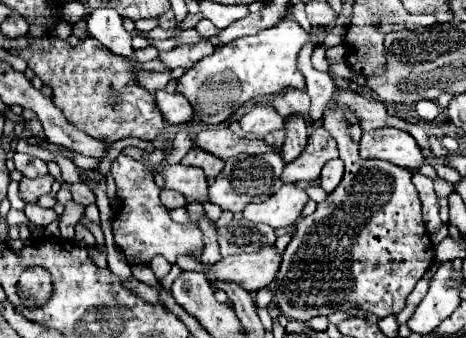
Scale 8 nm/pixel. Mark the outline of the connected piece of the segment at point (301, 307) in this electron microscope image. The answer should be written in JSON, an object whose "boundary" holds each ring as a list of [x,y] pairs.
{"boundary":[[[327,104],[323,112],[323,128],[337,140],[339,158],[345,162],[345,176],[341,184],[317,204],[317,210],[311,216],[299,220],[297,232],[283,252],[283,262],[277,274],[275,302],[287,318],[299,322],[313,316],[329,316],[337,310],[347,310],[349,306],[363,308],[377,318],[399,314],[407,296],[435,258],[433,244],[423,224],[419,194],[411,182],[411,172],[387,160],[363,160],[357,152],[359,144],[349,134],[351,122],[345,114],[347,108],[339,108],[339,104]]]}

